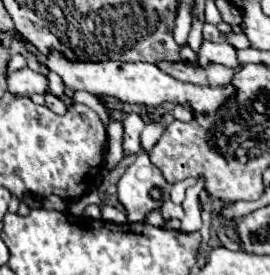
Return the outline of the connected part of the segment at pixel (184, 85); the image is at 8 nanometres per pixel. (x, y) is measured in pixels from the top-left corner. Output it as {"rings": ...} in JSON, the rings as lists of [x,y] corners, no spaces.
{"rings":[[[51,52],[49,56],[37,54],[39,62],[57,72],[65,86],[71,90],[85,90],[93,96],[117,96],[121,102],[131,102],[131,104],[143,104],[147,108],[155,108],[159,104],[181,104],[189,106],[195,114],[215,114],[223,102],[229,102],[235,98],[235,86],[225,84],[225,86],[195,86],[189,82],[179,82],[171,78],[169,74],[163,74],[157,66],[145,64],[145,62],[135,62],[135,64],[125,64],[125,62],[71,62],[59,52]]]}

